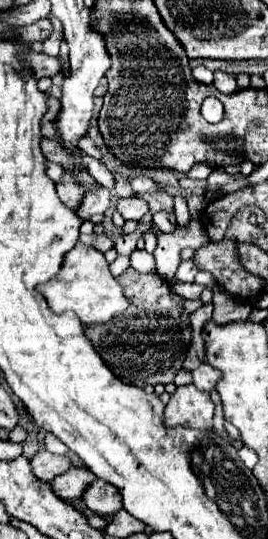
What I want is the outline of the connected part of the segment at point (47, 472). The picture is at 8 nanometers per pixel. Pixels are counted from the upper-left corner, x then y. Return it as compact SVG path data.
M47 450L37 452L35 458L31 460L31 472L35 474L35 478L43 482L51 482L55 476L63 474L69 468L71 468L71 462L67 456L57 456Z

